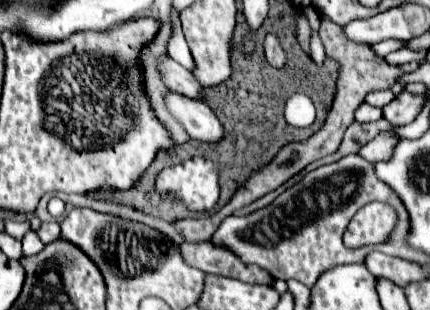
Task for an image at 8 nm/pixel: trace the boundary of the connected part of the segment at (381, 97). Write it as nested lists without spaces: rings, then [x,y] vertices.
[[[385,90],[385,92],[371,92],[365,100],[367,100],[371,106],[381,108],[381,106],[385,106],[385,104],[389,104],[389,102],[393,100],[393,92],[391,92],[391,90]]]

